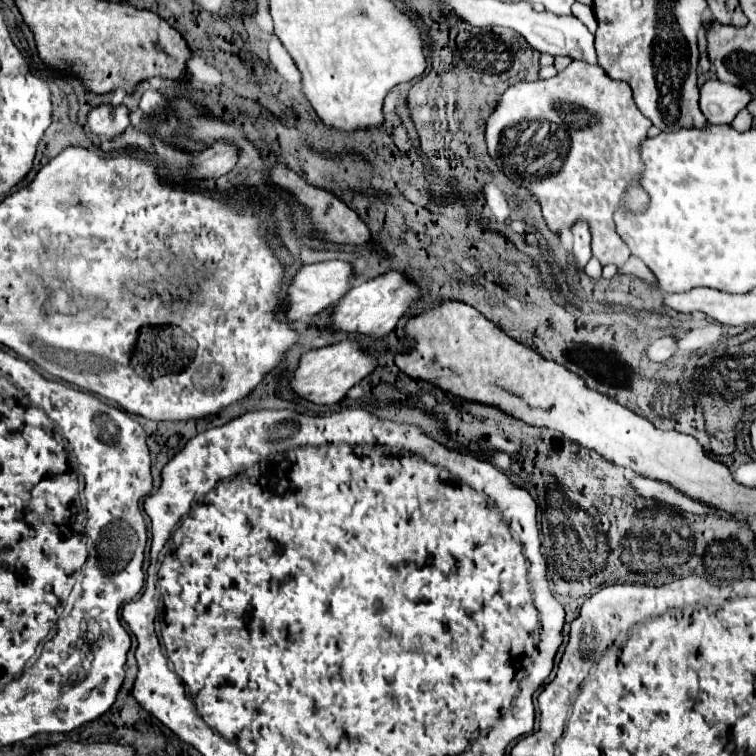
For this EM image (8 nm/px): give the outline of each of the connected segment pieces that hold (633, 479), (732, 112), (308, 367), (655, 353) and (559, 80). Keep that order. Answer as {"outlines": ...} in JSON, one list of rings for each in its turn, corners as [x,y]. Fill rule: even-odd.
{"outlines":[[[[630,475],[628,477],[628,483],[644,499],[654,499],[662,505],[670,505],[670,507],[676,507],[676,509],[686,511],[686,513],[714,513],[714,509],[706,507],[700,501],[694,501],[694,499],[682,495],[680,491],[676,491],[674,487],[670,487],[662,481],[654,481],[654,479],[644,481],[644,479],[648,479],[648,477],[640,477],[640,475]]],[[[712,79],[700,87],[700,111],[710,125],[730,125],[746,103],[750,103],[750,95],[730,83]]],[[[340,341],[336,345],[328,345],[316,351],[308,351],[300,357],[296,369],[288,375],[288,387],[300,397],[316,405],[334,405],[338,403],[346,391],[362,381],[374,367],[376,357],[366,355],[364,349],[356,341]]],[[[662,337],[646,349],[646,355],[650,361],[666,361],[670,355],[674,355],[674,351],[676,351],[676,339]]],[[[572,61],[556,77],[510,85],[486,121],[486,143],[488,155],[498,159],[498,155],[502,157],[502,143],[506,141],[506,147],[510,145],[510,157],[532,157],[532,173],[544,173],[538,183],[532,183],[532,193],[552,233],[572,229],[576,221],[586,219],[592,233],[592,255],[602,265],[614,263],[620,267],[628,261],[630,249],[616,229],[614,213],[620,207],[632,213],[644,213],[650,203],[648,193],[640,187],[644,173],[640,149],[644,139],[648,139],[650,127],[650,119],[636,107],[628,83],[610,79],[598,65]],[[544,97],[562,97],[558,101],[568,103],[540,107],[540,103],[546,101]],[[576,109],[592,115],[582,129],[570,127],[566,121],[568,113]]]]}

